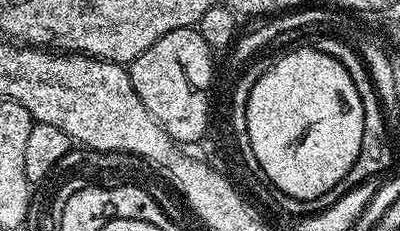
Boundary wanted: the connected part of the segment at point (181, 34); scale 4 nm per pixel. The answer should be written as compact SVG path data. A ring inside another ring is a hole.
M195 27L170 30L154 46L150 46L128 68L128 77L142 98L142 106L154 114L154 118L181 146L189 146L195 140L203 141L202 98L206 96L209 78L208 51L202 34Z

